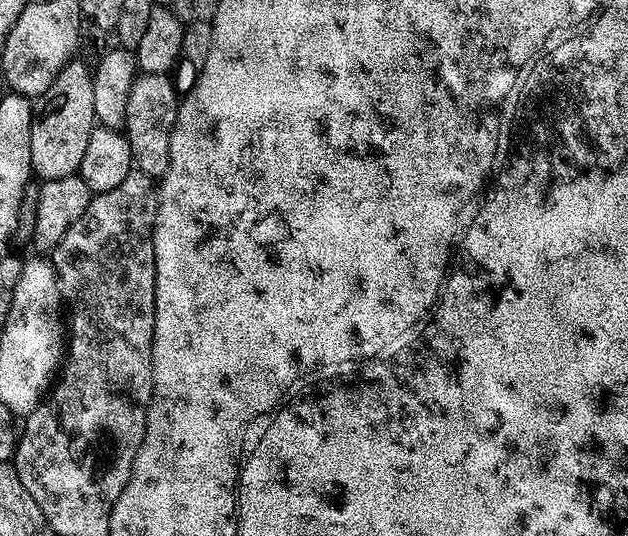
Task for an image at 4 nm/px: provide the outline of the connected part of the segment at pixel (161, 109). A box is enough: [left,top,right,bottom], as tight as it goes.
[124,74,180,180]

